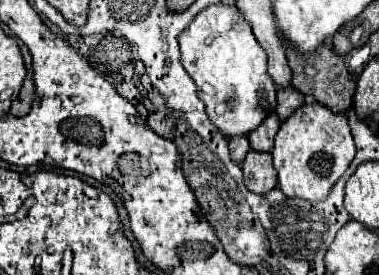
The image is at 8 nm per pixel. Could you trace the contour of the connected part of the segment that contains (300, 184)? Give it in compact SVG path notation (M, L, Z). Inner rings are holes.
M317 102L297 108L281 124L271 156L279 178L279 190L287 198L303 198L309 202L325 200L355 156L355 144L349 132L347 116L333 114L329 108Z

